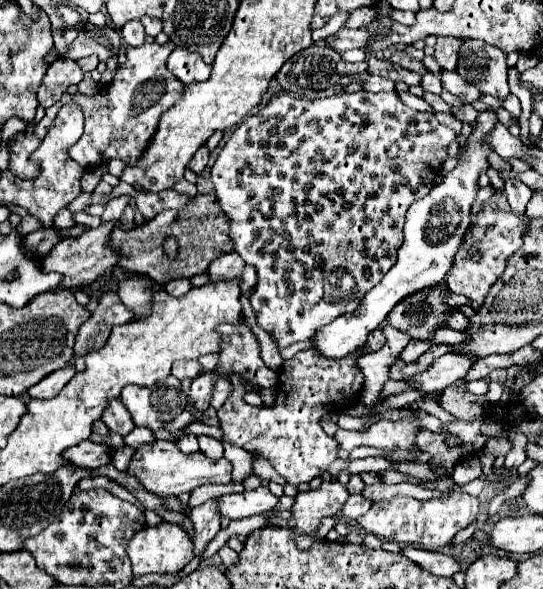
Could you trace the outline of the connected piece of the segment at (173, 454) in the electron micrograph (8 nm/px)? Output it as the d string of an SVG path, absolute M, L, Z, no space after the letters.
M153 441L139 447L127 467L127 473L135 477L145 491L157 497L191 493L195 487L205 483L231 483L231 463L225 457L219 459L219 463L213 463L211 459L205 459L203 453L185 455L171 441Z

